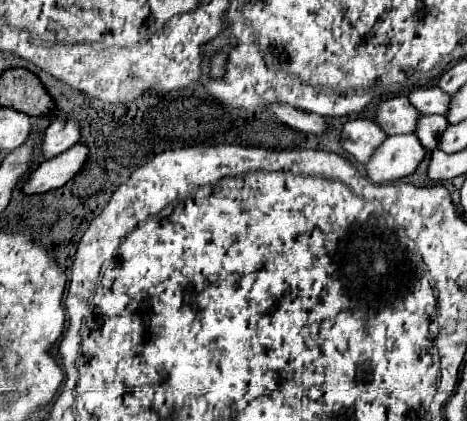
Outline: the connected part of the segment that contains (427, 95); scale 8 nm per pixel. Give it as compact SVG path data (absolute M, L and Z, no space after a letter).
M430 86L430 88L412 90L408 94L408 100L420 114L444 114L448 112L450 96L446 92L440 92L440 88Z

